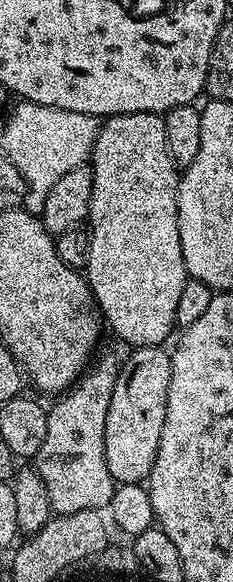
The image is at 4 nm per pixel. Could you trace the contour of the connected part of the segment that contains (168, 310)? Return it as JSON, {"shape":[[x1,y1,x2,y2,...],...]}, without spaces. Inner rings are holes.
{"shape":[[133,112,132,114,120,114,119,116,107,116,101,121,98,137,94,143,94,150,88,161,94,173,92,174,92,198,90,199,90,215,88,217,88,235,90,245,86,253,88,262,84,269,86,281,90,284,90,292,94,295,94,301,98,303,101,315,105,323,123,340,135,348,157,348,165,345,170,331,176,328,176,306,180,302,180,294,187,282,186,267,184,266,184,250,180,246,180,226,178,225,178,181,179,169,173,158,170,157,168,142,164,138,164,119,156,112]]}

